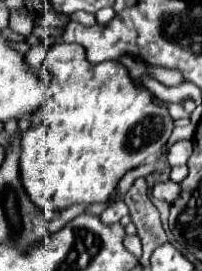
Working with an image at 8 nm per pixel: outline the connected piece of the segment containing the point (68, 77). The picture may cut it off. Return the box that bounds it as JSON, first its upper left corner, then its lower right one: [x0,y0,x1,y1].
[19,43,173,215]

